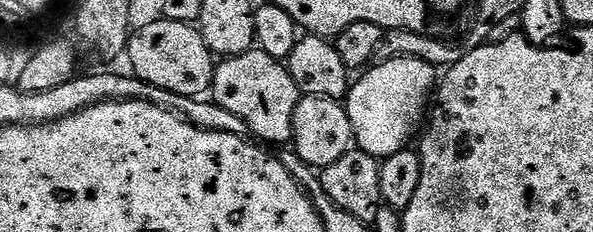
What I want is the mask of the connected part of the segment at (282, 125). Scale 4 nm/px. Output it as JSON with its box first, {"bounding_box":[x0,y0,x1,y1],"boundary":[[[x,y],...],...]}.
{"bounding_box":[210,47,301,146],"boundary":[[[258,47],[236,57],[224,57],[216,64],[210,96],[225,111],[233,111],[252,138],[260,137],[255,139],[268,141],[263,142],[268,146],[291,141],[291,119],[301,94],[282,60],[270,57]]]}

